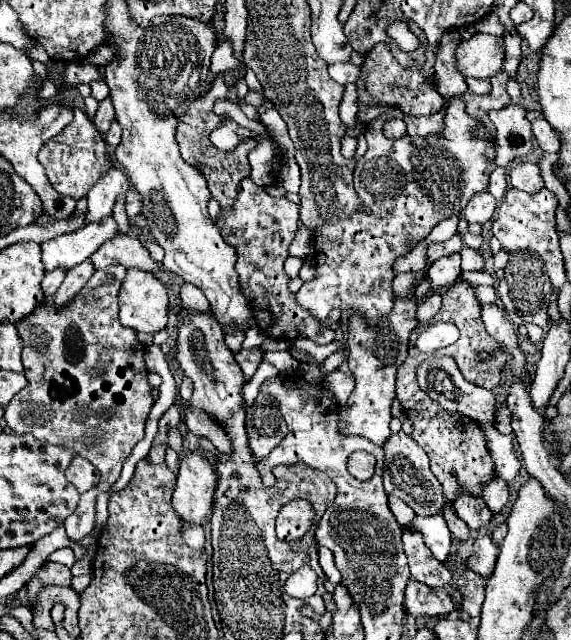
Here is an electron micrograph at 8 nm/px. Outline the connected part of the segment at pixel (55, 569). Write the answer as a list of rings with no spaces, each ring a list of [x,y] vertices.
[[[47,562],[47,564],[43,564],[39,568],[39,572],[27,584],[27,588],[29,588],[29,606],[31,608],[35,606],[39,590],[43,590],[43,588],[47,588],[51,584],[71,586],[71,572],[69,572],[69,568],[63,566],[63,564],[53,564],[53,562]]]

